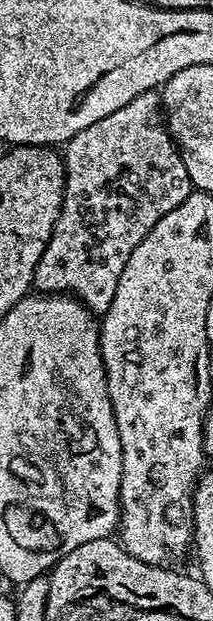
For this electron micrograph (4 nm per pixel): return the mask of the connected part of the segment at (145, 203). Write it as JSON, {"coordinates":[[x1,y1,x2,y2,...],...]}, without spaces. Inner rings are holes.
{"coordinates":[[158,91,140,93,140,97,128,101,124,109,116,109,116,113,100,117,96,125,80,129,80,133,64,145,64,162,66,184,62,212,52,229,44,257,40,257,40,265,36,265,34,287,51,295,67,294,81,301,95,317,101,317,108,305,112,305,112,297,116,297,116,285,120,273,124,273,124,265,128,265,132,249,148,237,152,225,156,225,164,213,172,213,172,209,190,195,188,169,184,169,182,155,170,138,170,130,164,122,162,96]]}

